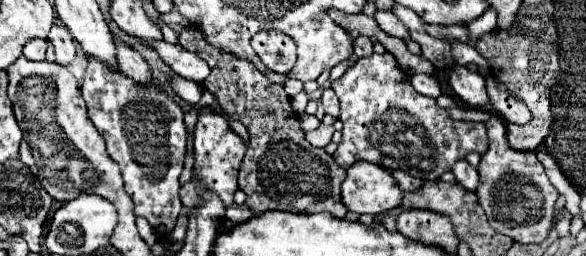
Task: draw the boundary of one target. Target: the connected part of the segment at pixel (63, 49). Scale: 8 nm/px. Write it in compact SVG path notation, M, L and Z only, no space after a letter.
M53 25L47 39L49 39L49 41L53 43L53 47L55 47L55 55L57 55L57 63L59 63L59 65L67 67L67 65L77 57L75 41L73 41L71 33L69 33L65 27Z

